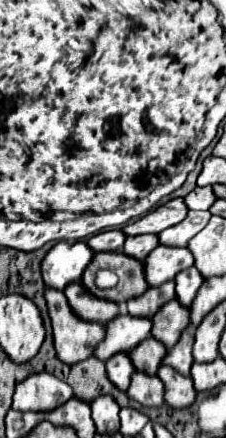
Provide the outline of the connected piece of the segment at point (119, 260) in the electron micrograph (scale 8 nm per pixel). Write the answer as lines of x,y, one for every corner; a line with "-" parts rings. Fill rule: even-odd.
95,253
91,265
83,273
81,283
95,297
111,299
115,303
123,303
123,301
129,301
133,297
139,297
149,287
147,279
143,275
143,263
135,257
125,255
125,253
-
101,269
113,271
119,277
119,283
113,289
99,289
95,285
95,275

